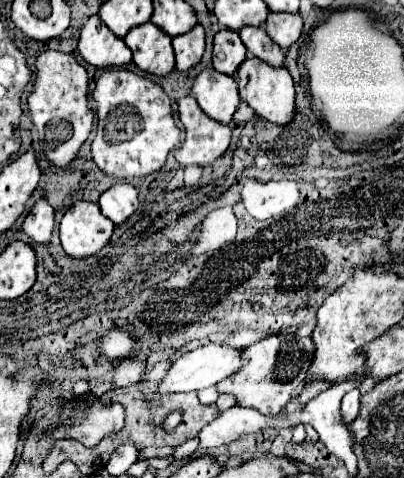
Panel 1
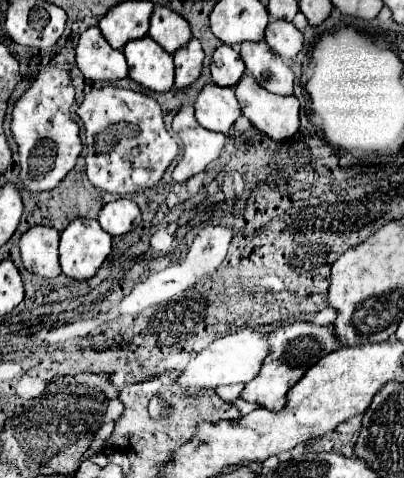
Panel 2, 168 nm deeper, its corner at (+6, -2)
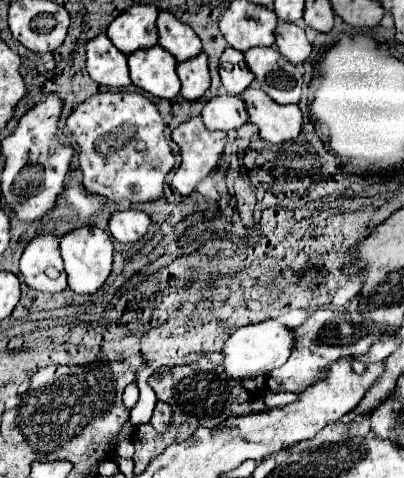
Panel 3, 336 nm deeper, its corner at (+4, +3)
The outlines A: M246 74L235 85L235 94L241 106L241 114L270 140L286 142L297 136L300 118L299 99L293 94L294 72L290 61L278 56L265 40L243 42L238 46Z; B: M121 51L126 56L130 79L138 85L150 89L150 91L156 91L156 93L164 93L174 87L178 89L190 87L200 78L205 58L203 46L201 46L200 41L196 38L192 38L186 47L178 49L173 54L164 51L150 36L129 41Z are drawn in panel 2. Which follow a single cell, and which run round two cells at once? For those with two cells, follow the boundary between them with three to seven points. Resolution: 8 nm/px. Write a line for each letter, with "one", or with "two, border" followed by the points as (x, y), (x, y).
A: two, border (246, 73), (270, 92), (281, 95), (293, 94)
B: two, border (173, 54), (174, 70), (175, 86)

